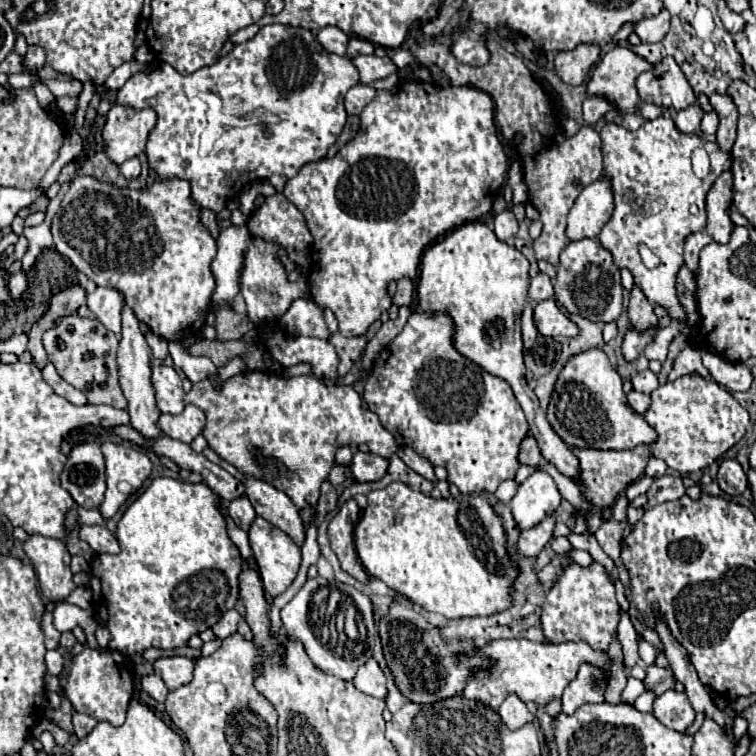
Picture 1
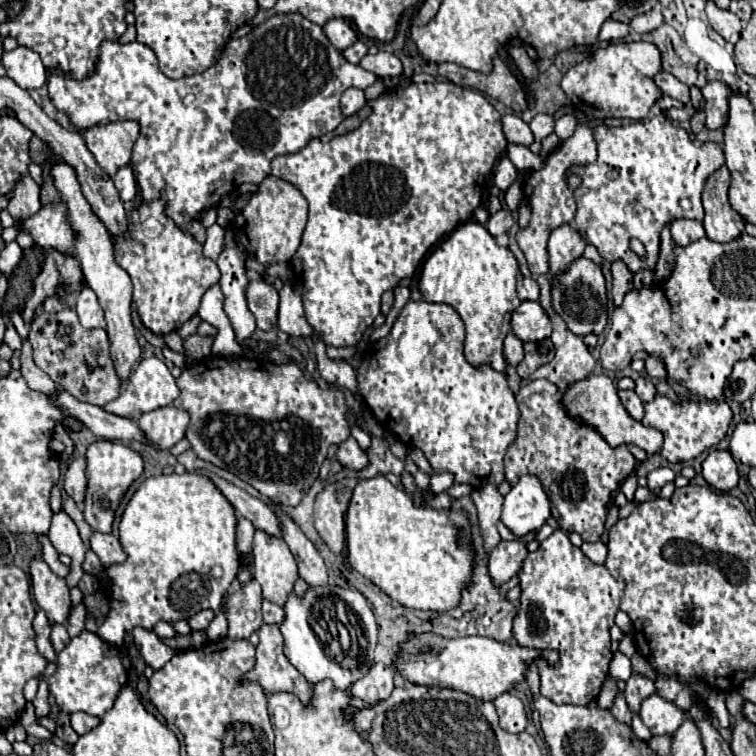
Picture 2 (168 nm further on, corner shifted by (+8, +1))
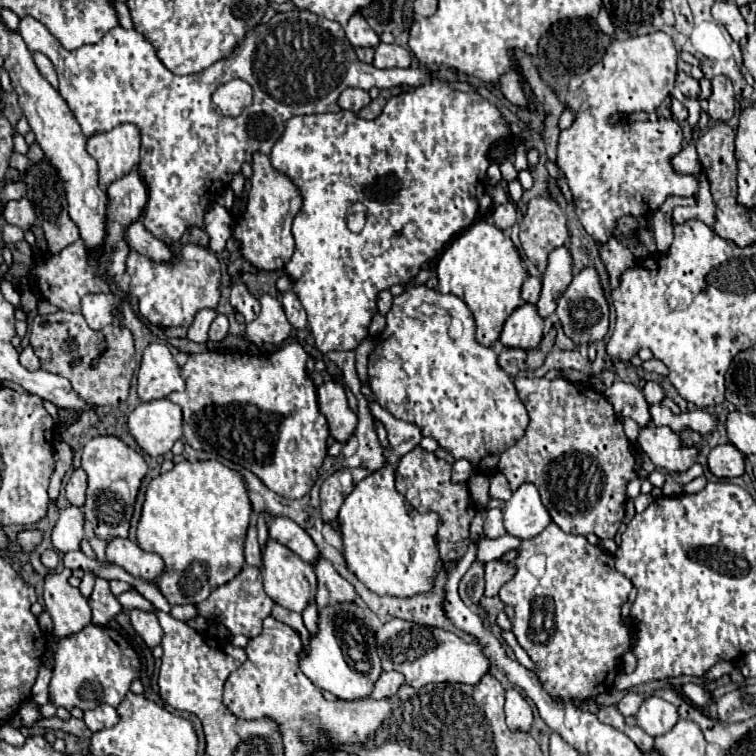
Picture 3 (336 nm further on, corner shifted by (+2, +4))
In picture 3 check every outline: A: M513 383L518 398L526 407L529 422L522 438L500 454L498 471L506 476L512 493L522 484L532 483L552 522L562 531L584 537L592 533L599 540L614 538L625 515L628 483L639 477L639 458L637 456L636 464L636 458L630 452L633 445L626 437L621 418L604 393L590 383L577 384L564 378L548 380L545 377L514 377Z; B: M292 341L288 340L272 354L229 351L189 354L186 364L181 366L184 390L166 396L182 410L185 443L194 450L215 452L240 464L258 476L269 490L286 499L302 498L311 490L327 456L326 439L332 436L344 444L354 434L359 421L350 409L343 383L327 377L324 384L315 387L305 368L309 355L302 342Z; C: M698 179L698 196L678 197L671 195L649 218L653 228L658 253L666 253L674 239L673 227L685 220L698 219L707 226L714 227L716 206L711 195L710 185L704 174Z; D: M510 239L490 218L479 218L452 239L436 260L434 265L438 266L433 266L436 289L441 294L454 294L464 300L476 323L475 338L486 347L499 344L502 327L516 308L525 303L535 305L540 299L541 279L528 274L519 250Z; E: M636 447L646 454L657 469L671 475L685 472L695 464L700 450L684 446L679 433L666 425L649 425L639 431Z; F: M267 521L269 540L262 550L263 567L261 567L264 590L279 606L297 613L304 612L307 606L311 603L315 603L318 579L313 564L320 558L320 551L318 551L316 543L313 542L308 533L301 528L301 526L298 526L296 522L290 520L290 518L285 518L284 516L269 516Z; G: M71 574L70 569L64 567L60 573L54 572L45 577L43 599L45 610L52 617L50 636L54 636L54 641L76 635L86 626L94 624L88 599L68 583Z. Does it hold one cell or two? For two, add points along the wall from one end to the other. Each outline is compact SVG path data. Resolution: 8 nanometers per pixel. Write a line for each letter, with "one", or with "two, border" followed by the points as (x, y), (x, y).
A: one
B: two, border (317, 387), (317, 409), (327, 421), (330, 435)
C: two, border (695, 198), (691, 204), (678, 205), (671, 212), (672, 221), (675, 224)
D: two, border (528, 274), (520, 286), (520, 295), (524, 303)
E: one
F: two, border (269, 539), (275, 539), (289, 547), (312, 566)
G: one

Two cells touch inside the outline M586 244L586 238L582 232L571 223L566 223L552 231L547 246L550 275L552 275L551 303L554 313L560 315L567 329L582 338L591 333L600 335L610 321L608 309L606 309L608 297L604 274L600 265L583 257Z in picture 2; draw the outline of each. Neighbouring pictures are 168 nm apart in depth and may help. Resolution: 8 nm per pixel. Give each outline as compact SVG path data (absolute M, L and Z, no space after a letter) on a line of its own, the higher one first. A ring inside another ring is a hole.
M571 223L554 229L548 241L550 275L557 275L566 270L576 258L583 256L586 238Z
M587 257L576 258L565 271L552 275L551 278L551 303L554 313L560 315L567 329L582 338L591 333L600 335L610 321L606 309L606 292L606 281L601 266Z

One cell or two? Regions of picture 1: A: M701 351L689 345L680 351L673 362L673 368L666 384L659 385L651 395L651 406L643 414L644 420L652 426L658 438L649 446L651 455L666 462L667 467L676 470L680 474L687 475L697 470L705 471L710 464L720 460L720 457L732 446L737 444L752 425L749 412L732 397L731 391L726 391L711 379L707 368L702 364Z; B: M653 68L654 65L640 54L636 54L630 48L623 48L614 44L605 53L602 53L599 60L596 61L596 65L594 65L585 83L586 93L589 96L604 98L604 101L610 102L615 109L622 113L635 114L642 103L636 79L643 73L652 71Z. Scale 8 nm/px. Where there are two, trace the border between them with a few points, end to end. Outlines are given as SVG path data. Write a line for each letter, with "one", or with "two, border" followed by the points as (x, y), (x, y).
A: two, border (710, 379), (706, 379), (694, 372), (667, 381)
B: one

